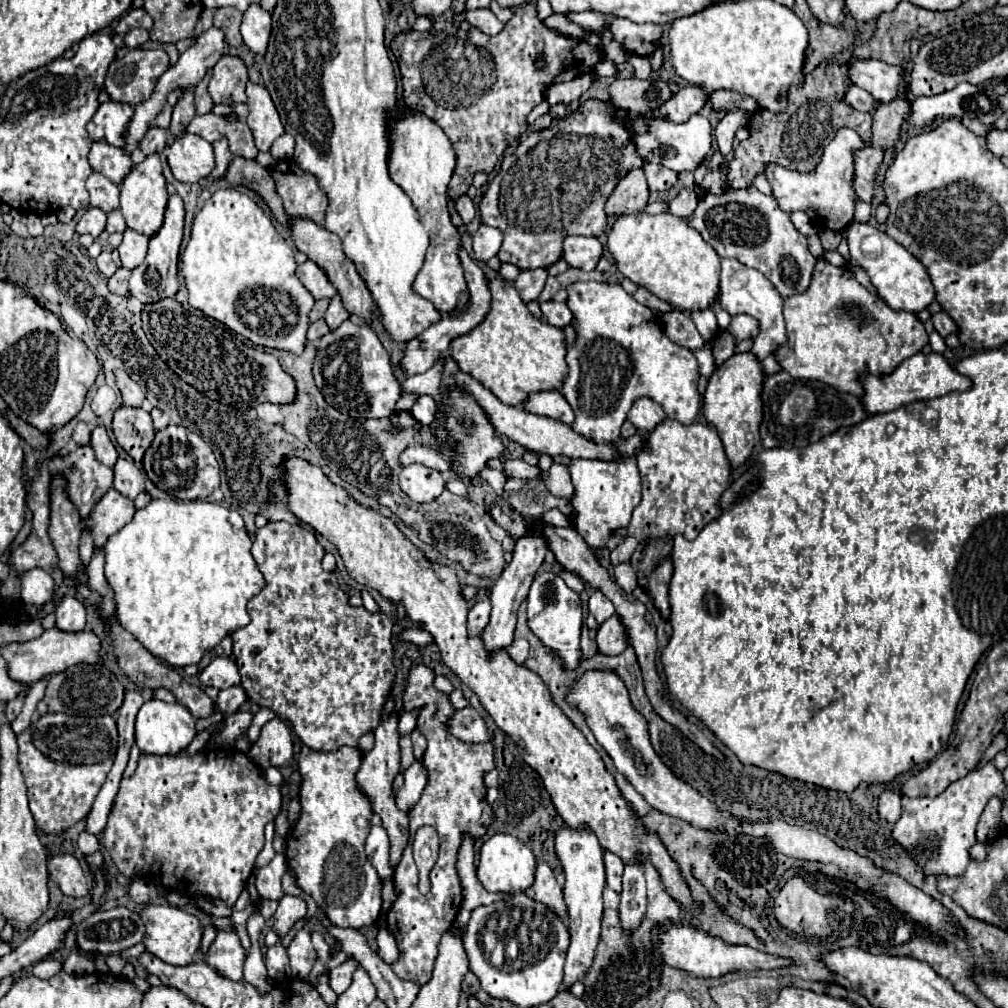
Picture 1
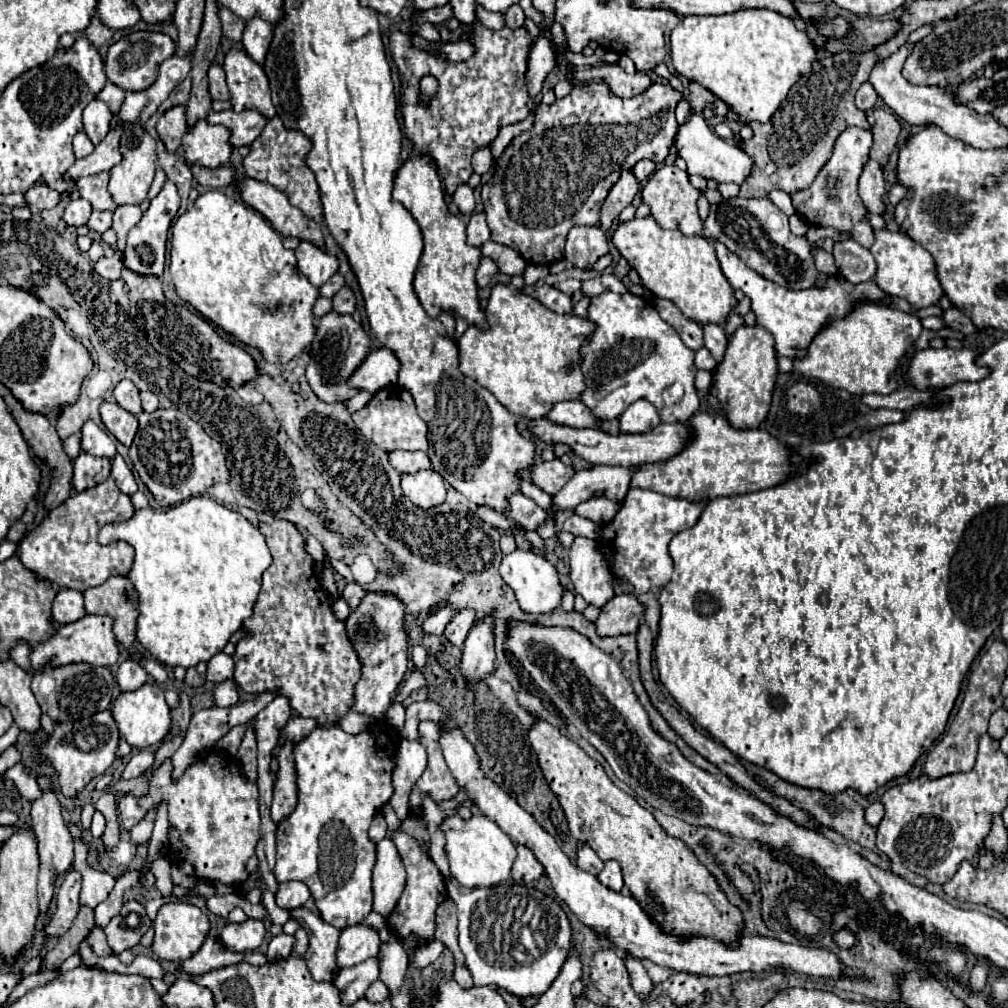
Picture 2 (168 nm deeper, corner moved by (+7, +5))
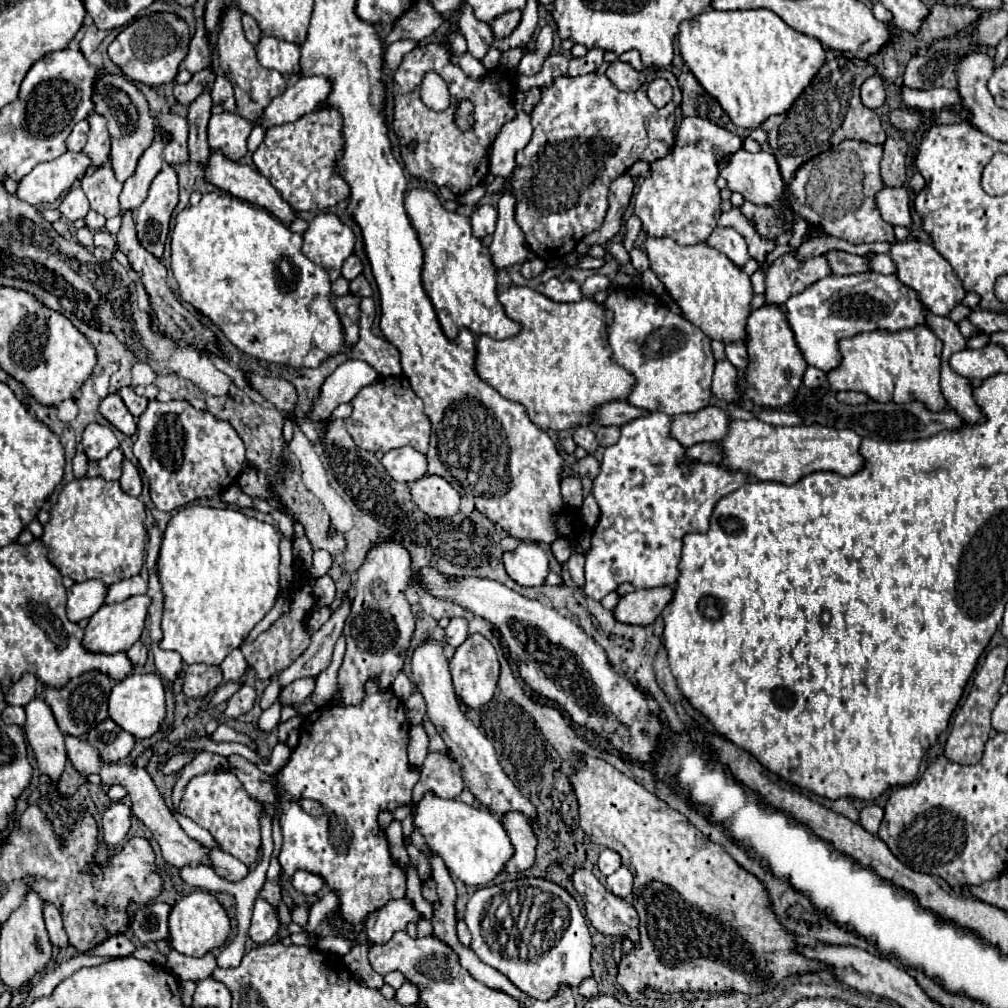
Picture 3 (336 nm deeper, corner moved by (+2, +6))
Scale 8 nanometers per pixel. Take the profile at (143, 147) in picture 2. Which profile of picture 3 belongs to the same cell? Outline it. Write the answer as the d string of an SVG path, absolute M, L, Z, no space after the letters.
M103 68L99 70L99 80L95 80L95 96L91 96L91 100L95 100L93 112L99 112L107 118L111 134L111 166L117 180L125 182L135 172L139 156L145 152L155 136L155 118L149 114L143 92L131 80L105 72Z

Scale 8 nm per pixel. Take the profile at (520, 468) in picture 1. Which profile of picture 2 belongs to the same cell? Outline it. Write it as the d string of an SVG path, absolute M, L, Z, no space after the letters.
M554 459L554 461L540 461L532 465L530 475L536 487L546 491L548 495L554 495L566 485L566 481L570 481L570 477L574 475L574 469L566 467L560 459Z

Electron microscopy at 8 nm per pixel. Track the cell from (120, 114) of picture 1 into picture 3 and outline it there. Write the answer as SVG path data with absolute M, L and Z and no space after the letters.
M99 114L89 116L89 142L85 144L83 152L91 158L91 166L99 168L107 162L109 156L109 132L107 132L107 120Z

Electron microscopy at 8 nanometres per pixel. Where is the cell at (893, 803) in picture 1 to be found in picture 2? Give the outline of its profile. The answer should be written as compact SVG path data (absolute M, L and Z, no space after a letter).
M880 801L872 803L868 809L866 809L866 821L872 825L872 827L878 827L878 823L882 821L884 817L884 805Z

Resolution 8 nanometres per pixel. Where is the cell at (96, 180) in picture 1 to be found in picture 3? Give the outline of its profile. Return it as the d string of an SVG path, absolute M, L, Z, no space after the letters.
M109 164L97 168L93 174L81 178L81 188L95 212L105 218L113 218L121 214L119 194L123 184L117 182Z

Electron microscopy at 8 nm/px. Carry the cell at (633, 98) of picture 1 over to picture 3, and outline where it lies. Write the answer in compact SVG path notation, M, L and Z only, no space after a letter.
M617 60L615 64L609 64L607 68L607 78L623 92L635 92L643 86L645 82L645 74L637 72L635 68L631 68L631 64Z

